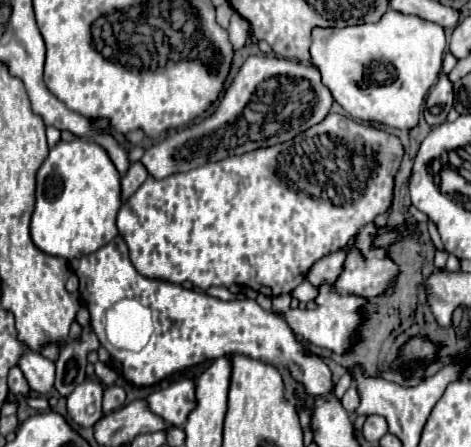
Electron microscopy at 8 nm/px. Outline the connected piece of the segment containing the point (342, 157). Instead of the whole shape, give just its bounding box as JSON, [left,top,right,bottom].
[117,114,403,296]

